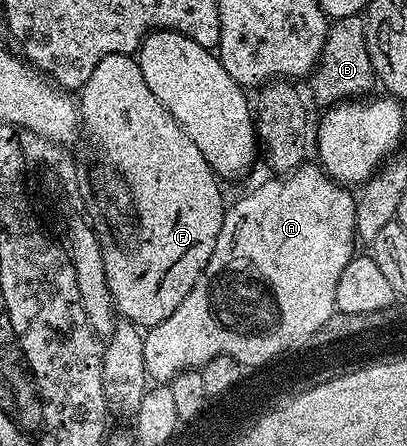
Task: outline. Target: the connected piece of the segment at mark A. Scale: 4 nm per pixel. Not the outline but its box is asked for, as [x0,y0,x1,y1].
[143,164,357,384]

